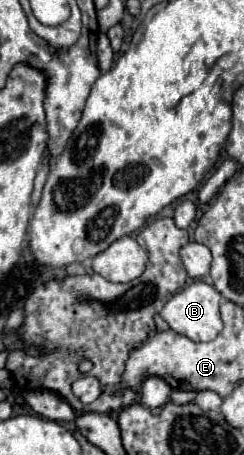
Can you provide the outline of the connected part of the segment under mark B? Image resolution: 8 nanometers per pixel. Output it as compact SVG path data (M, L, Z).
M191 281L185 289L177 291L161 309L161 317L167 321L167 325L179 333L189 337L191 341L211 341L219 335L223 323L219 317L219 301L221 295L215 291L213 285L205 281Z

